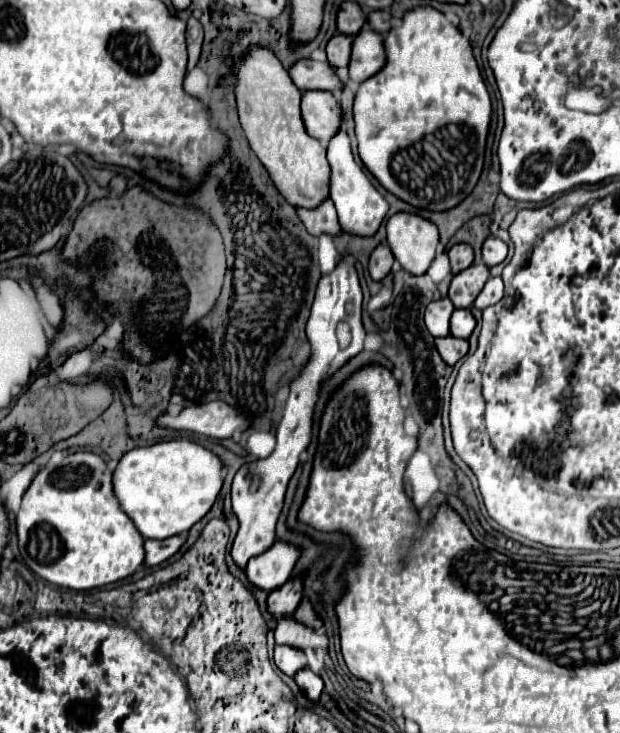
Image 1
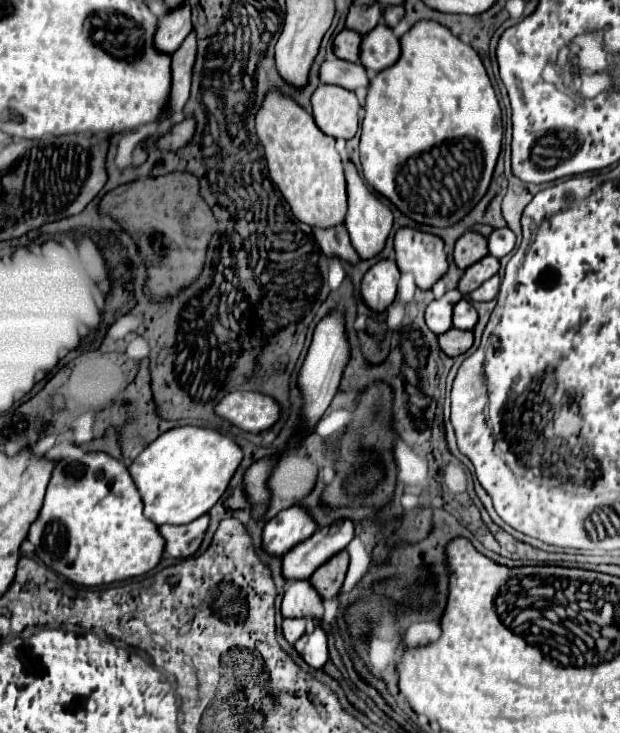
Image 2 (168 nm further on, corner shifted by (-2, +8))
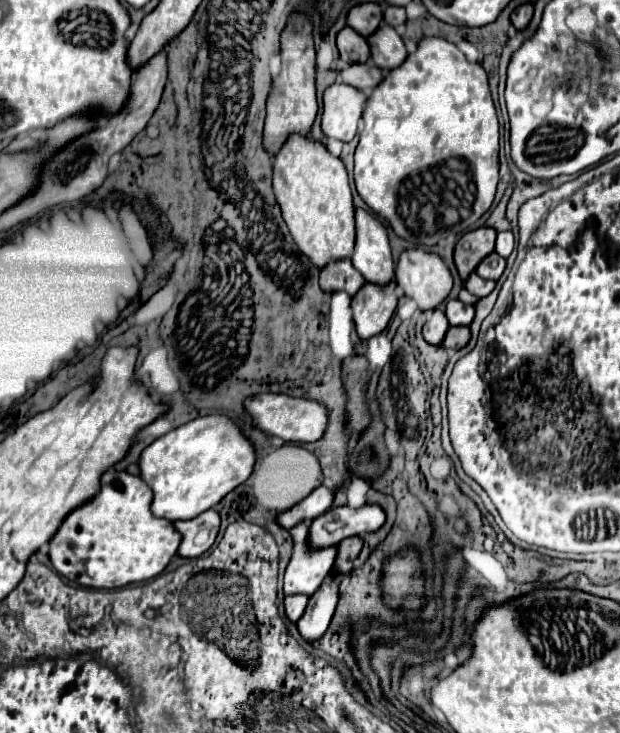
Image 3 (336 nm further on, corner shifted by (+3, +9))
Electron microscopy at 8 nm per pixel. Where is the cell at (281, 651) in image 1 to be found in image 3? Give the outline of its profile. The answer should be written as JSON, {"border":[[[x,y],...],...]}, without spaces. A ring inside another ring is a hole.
{"border":[[[290,594],[284,598],[284,606],[286,606],[286,616],[292,622],[298,622],[298,618],[304,614],[308,604],[308,596],[306,594]]]}

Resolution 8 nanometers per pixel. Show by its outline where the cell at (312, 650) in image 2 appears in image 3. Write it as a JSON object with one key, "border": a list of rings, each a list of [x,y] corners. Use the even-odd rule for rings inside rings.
{"border":[[[332,568],[330,574],[324,578],[322,586],[310,596],[306,612],[298,620],[298,630],[304,640],[308,642],[318,640],[326,632],[332,620],[332,614],[336,610],[338,598],[340,598],[340,582]]]}

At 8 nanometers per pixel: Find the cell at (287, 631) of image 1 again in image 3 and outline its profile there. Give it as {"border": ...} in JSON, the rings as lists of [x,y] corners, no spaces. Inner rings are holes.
{"border":[[[302,520],[290,530],[294,550],[284,574],[284,594],[312,596],[334,566],[338,546],[312,550],[308,546],[308,528],[310,524]]]}

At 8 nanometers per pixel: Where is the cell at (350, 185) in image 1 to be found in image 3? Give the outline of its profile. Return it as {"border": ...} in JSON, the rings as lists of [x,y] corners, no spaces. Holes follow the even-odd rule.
{"border":[[[356,210],[356,248],[354,268],[370,282],[386,286],[394,280],[394,260],[384,224],[366,210]]]}

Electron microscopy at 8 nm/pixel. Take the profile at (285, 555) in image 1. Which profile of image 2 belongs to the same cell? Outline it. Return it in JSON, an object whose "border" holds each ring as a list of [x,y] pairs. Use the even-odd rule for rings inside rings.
{"border":[[[293,505],[279,511],[263,527],[263,549],[273,557],[283,557],[301,541],[307,541],[315,533],[317,525],[305,509]]]}

